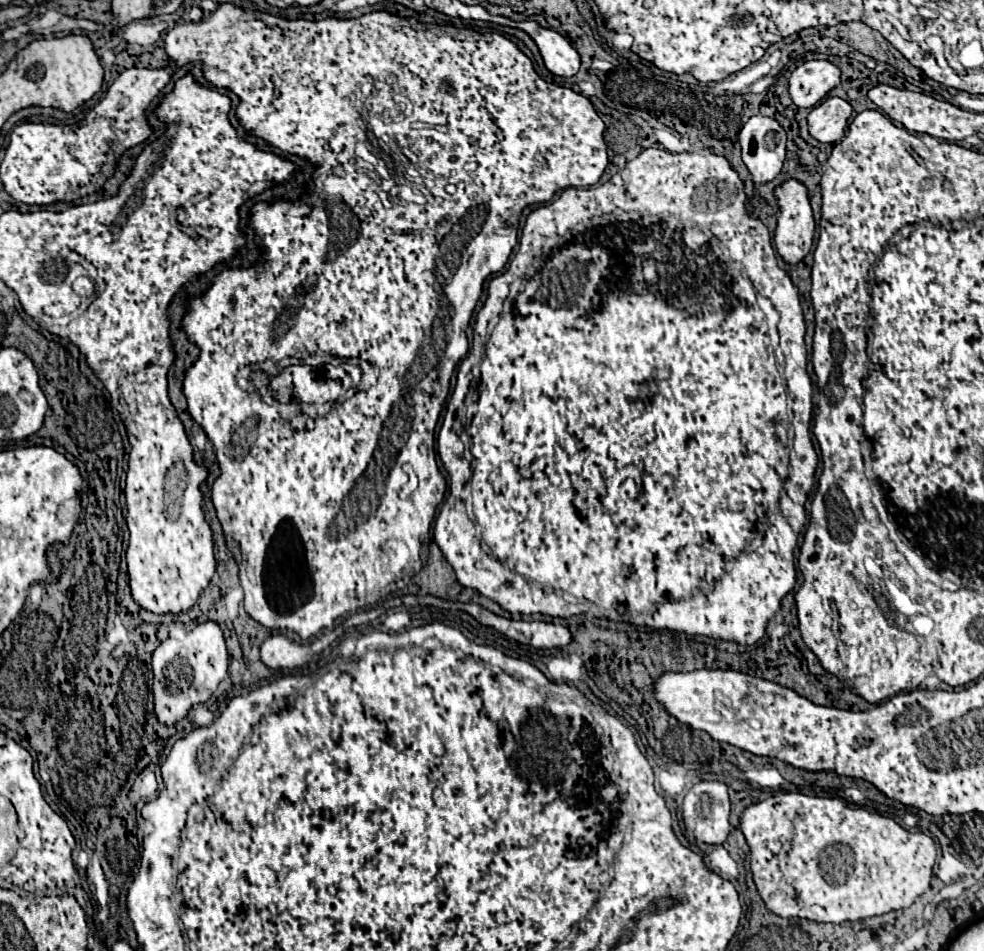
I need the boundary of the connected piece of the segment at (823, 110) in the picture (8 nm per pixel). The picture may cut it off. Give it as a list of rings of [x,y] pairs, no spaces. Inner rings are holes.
[[[827,97],[811,109],[807,117],[808,130],[818,141],[841,141],[853,108],[849,101]]]

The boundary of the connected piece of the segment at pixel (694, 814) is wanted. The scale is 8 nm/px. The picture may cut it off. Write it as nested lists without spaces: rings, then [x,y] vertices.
[[[701,781],[683,799],[683,821],[689,833],[703,843],[725,843],[731,831],[729,787],[721,781]]]

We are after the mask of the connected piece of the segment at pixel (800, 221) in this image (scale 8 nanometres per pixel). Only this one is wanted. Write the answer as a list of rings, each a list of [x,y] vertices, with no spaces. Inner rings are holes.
[[[785,179],[781,185],[773,189],[773,197],[779,205],[779,217],[777,217],[777,229],[775,229],[777,253],[787,263],[799,263],[809,253],[813,245],[813,235],[815,235],[815,217],[809,201],[809,189],[797,179]]]

